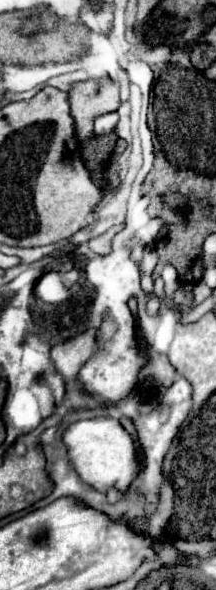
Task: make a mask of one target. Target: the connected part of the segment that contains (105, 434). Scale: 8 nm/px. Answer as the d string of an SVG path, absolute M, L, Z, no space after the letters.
M94 417L76 421L64 429L60 441L66 447L68 461L74 465L74 471L86 485L96 491L106 493L110 487L114 487L116 491L126 493L142 469L132 435L116 417Z

